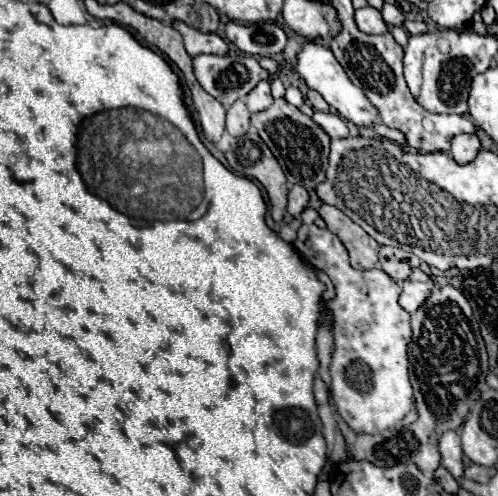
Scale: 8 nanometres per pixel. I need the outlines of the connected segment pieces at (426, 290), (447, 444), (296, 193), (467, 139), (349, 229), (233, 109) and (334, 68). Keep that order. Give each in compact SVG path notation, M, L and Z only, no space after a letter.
M414 268L412 274L402 282L400 306L412 314L426 300L426 296L430 296L430 290L432 290L432 278L424 274L420 268Z
M448 430L442 434L440 438L440 456L442 456L442 466L454 476L460 478L462 476L462 446L460 446L460 434L454 430Z
M294 184L290 194L288 194L288 212L296 218L296 216L302 214L302 210L306 206L308 206L308 192L306 192L306 188Z
M458 134L452 140L452 158L458 164L468 164L476 158L476 154L480 152L480 140L478 136L470 136L470 134Z
M322 204L320 216L324 218L330 232L334 232L350 254L350 264L360 270L370 270L378 266L378 242L366 234L358 224L354 224L342 210Z
M236 100L228 110L226 110L226 130L232 136L242 136L250 128L250 112L244 104L244 100Z
M308 42L300 52L298 52L298 62L296 62L296 70L302 74L302 78L306 80L308 88L316 90L318 94L322 94L322 98L346 120L354 122L356 126L362 128L370 128L372 124L378 122L378 110L376 106L368 100L368 96L352 84L352 80L346 76L344 68L340 66L340 62L334 58L334 54L320 42Z

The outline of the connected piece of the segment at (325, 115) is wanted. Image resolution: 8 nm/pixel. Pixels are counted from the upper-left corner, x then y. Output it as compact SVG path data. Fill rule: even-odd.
M314 112L312 120L322 126L332 138L346 138L348 136L348 126L346 122L338 116L338 114L332 114L332 112Z

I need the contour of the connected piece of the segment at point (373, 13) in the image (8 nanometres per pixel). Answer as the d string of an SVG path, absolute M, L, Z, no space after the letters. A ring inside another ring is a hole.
M364 6L364 8L356 10L354 12L354 22L366 34L382 34L382 32L388 30L388 26L384 24L380 12L372 6Z

